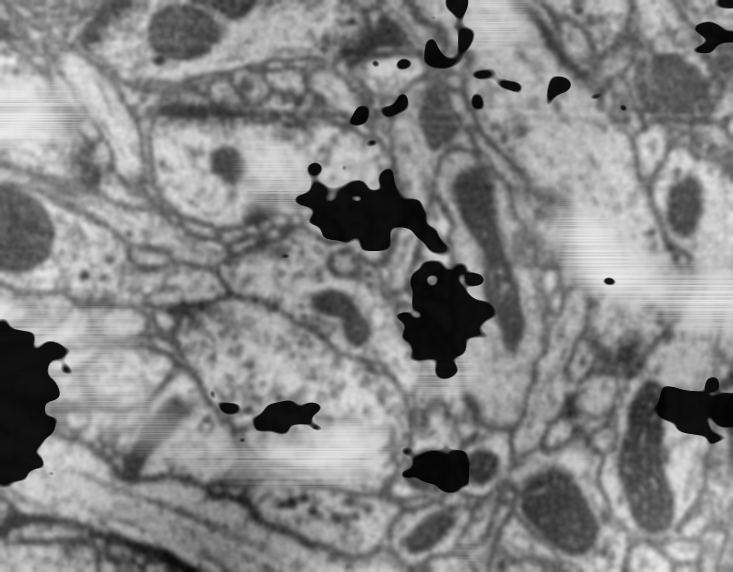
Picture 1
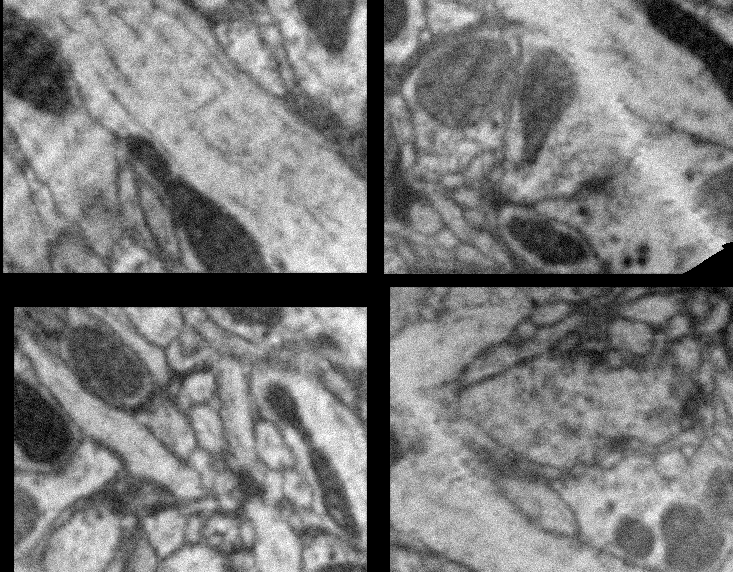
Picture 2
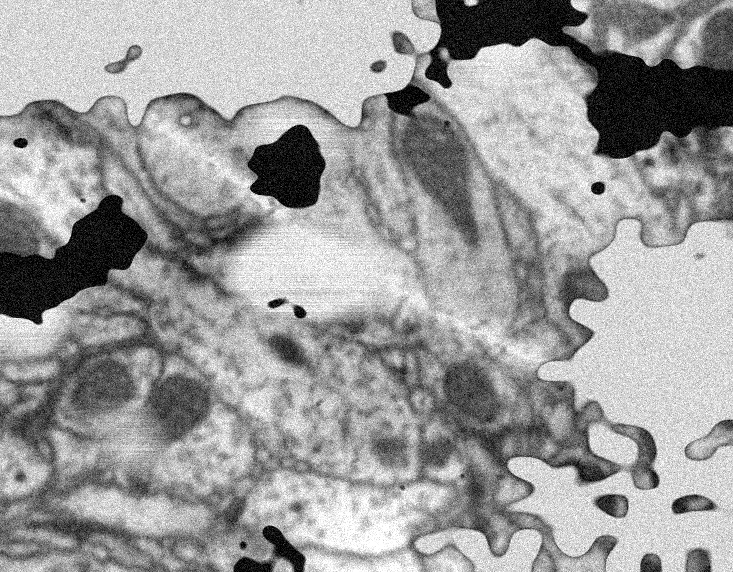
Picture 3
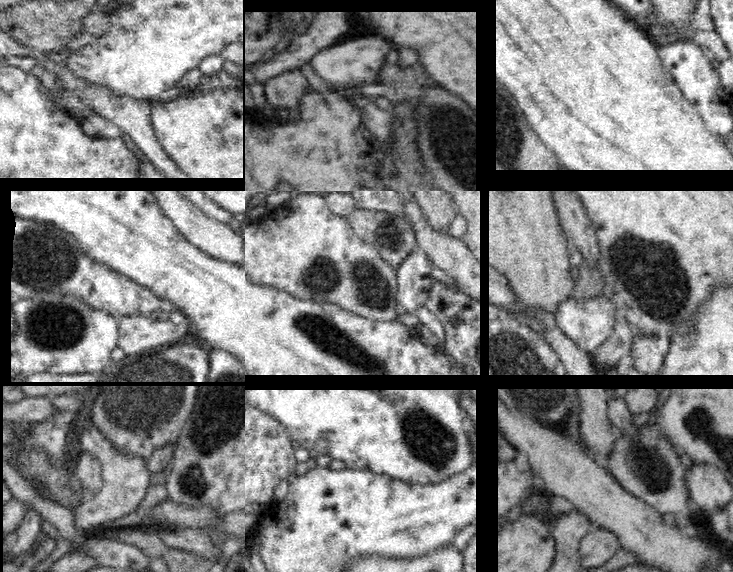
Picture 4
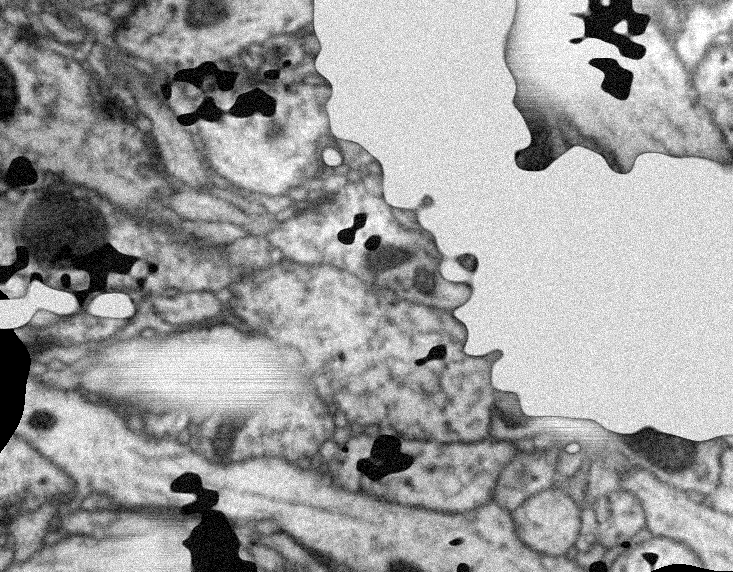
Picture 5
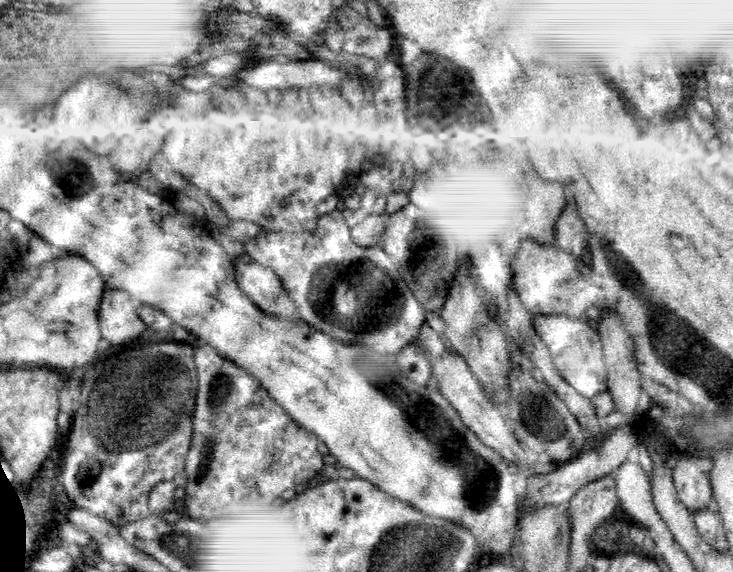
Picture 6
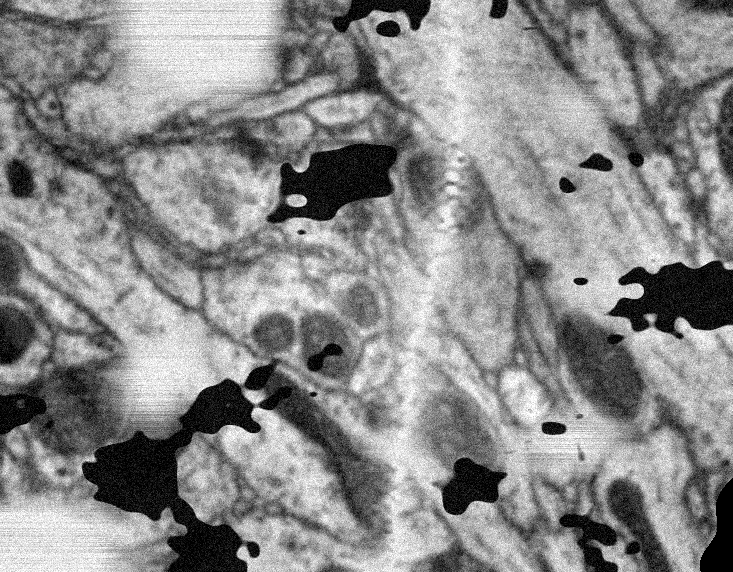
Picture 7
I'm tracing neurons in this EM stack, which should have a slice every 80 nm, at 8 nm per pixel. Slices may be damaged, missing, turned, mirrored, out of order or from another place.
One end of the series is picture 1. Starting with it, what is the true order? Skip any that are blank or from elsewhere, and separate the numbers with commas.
1, 5, 3, 4, 7, 2, 6

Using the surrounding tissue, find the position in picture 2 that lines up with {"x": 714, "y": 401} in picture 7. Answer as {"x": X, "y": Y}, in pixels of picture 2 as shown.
{"x": 334, "y": 250}

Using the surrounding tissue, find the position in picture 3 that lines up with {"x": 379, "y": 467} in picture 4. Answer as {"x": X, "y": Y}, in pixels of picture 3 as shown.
{"x": 341, "y": 473}

